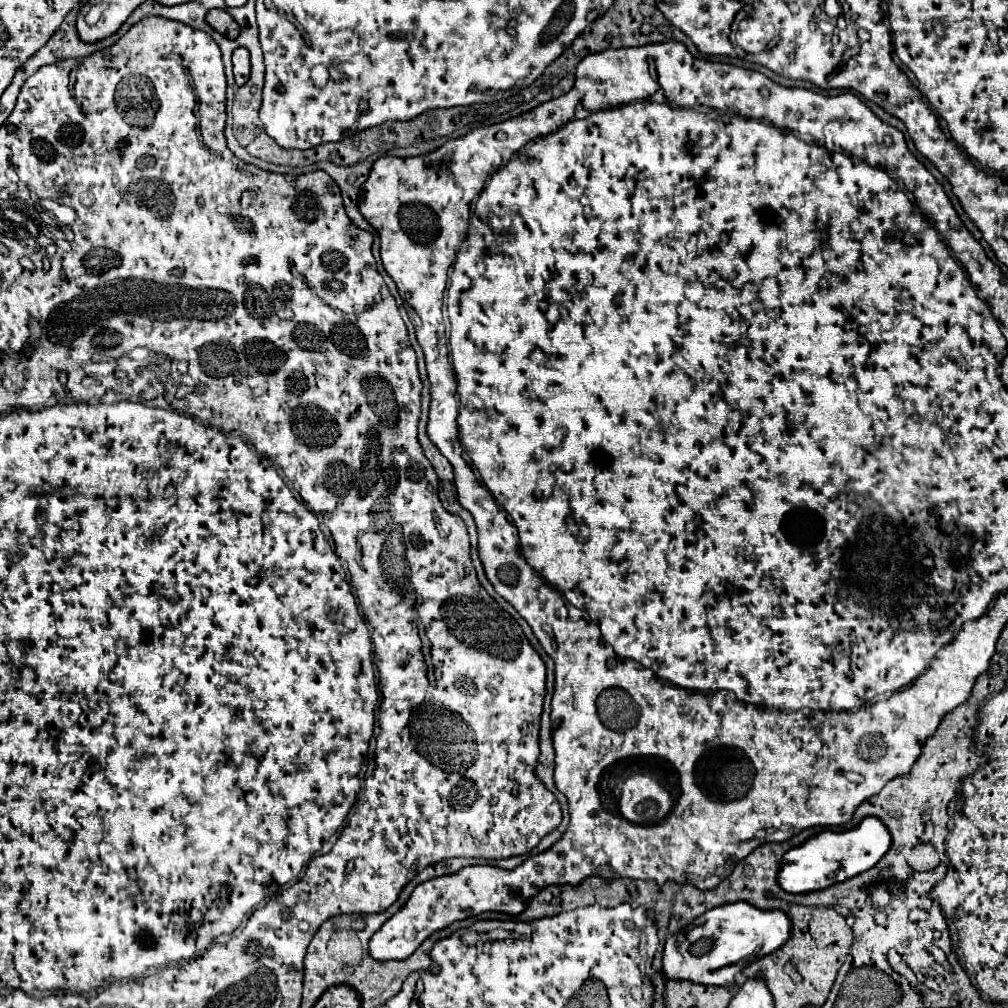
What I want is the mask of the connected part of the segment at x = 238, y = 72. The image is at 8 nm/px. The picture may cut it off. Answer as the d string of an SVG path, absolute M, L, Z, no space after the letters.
M237 48L233 52L233 74L235 74L235 84L237 86L243 86L247 82L249 70L251 70L249 52L245 48Z

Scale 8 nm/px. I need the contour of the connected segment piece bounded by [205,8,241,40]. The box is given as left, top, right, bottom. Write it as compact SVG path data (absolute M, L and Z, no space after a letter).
M209 10L209 14L207 14L207 24L209 26L213 26L217 32L221 32L223 36L227 36L227 38L237 38L239 36L239 24L233 20L233 16L227 12L227 10Z

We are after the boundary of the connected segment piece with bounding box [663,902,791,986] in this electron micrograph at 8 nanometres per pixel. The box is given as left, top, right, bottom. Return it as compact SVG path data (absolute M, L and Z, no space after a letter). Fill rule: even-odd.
M733 902L725 906L717 906L707 914L695 918L687 934L683 930L675 936L669 936L663 952L663 974L673 980L691 980L699 984L725 986L733 982L733 974L727 970L729 966L749 958L757 946L771 948L767 952L779 950L785 940L791 936L791 922L783 910L757 910L757 906L749 906L747 902ZM699 938L715 938L715 946L705 956L693 956L689 946Z

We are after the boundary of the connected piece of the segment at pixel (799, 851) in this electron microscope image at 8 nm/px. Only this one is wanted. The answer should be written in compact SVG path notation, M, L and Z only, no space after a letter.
M865 816L859 826L847 832L821 832L801 846L795 846L783 856L781 872L777 876L783 890L791 894L823 890L835 882L843 882L855 874L873 868L891 848L891 834L875 816Z

